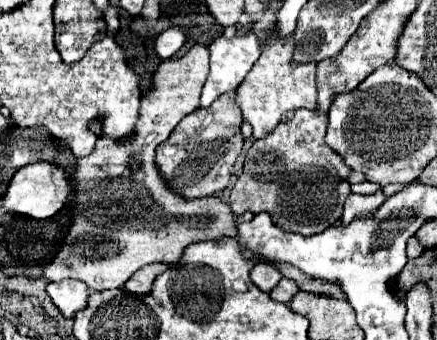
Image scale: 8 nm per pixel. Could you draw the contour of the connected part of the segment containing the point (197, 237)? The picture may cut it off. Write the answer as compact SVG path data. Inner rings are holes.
M193 45L183 57L161 63L153 75L153 91L141 99L139 125L135 129L135 137L131 141L117 141L109 137L99 137L91 155L79 157L73 165L71 185L73 185L73 205L71 205L71 225L63 239L57 255L43 267L41 277L47 281L61 281L65 277L79 279L87 283L87 287L95 291L103 289L119 289L123 283L143 265L149 263L177 263L187 245L207 239L219 239L223 235L235 233L237 215L231 213L229 205L219 197L205 197L185 201L177 197L165 181L161 179L153 159L155 147L161 139L167 139L175 125L189 113L199 107L199 93L209 73L209 49L203 45Z

